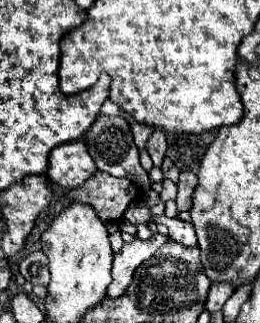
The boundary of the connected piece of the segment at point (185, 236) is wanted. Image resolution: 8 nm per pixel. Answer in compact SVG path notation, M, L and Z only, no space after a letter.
M161 217L161 221L169 227L169 237L185 247L195 247L197 245L197 239L195 239L195 231L193 231L193 225L191 223L185 223L185 221L179 221L179 219L169 219L169 217Z

